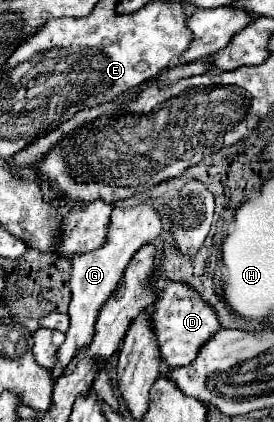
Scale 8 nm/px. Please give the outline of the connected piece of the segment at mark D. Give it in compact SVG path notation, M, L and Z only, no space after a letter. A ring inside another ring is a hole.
M157 277L155 287L159 291L159 297L153 303L151 319L153 319L155 333L159 337L161 357L165 359L165 363L169 367L189 365L197 357L199 349L221 329L219 315L195 291L195 287L191 287L185 281L173 281L173 279L167 279L167 277Z

